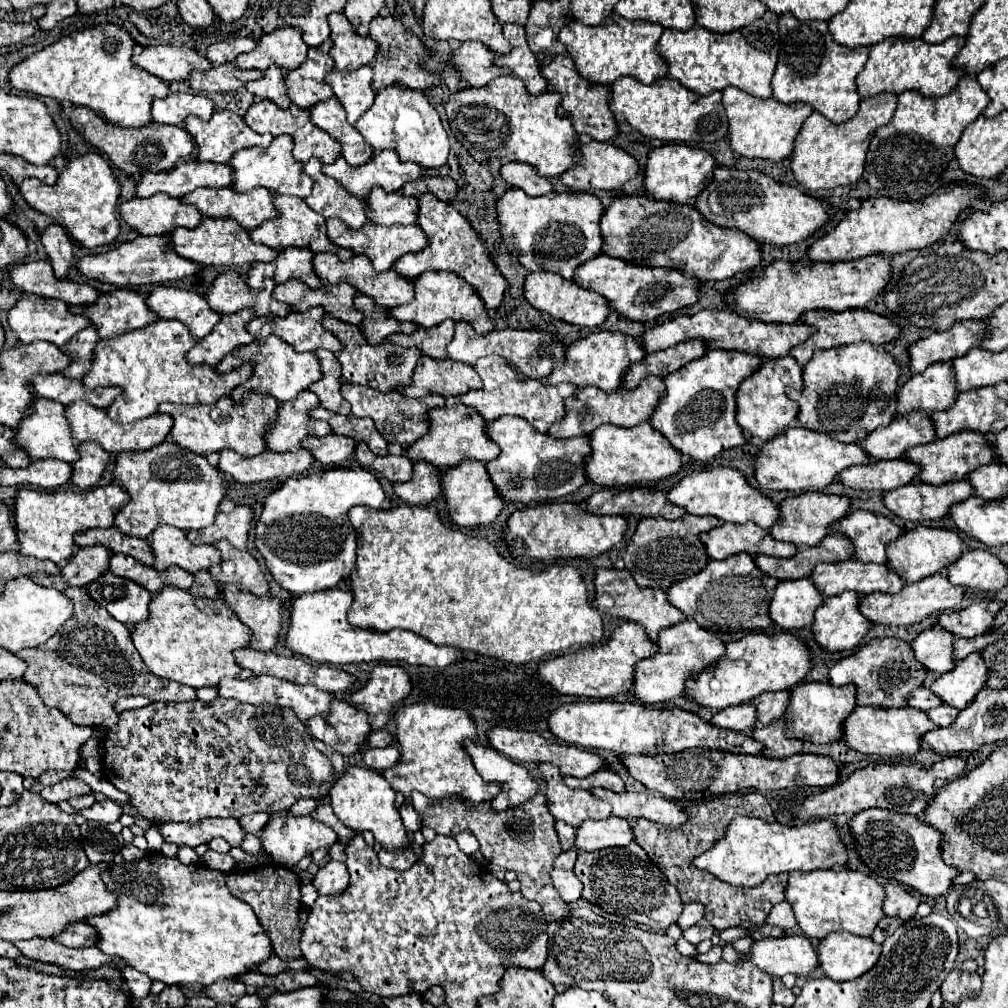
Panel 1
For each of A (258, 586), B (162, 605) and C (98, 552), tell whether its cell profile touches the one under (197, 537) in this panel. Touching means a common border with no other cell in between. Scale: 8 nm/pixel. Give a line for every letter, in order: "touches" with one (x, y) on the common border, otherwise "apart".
A: touches (229, 544)
B: apart
C: apart

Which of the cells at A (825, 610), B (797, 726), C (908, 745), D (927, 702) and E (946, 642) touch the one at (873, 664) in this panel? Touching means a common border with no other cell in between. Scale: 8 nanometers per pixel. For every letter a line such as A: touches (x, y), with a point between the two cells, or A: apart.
A: touches (856, 648)
B: touches (845, 685)
C: touches (881, 707)
D: touches (911, 692)
E: touches (917, 660)

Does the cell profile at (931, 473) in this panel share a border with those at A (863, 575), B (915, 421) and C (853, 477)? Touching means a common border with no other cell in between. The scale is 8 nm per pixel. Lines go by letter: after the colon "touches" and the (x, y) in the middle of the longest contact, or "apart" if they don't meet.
A: apart
B: touches (917, 444)
C: touches (915, 464)

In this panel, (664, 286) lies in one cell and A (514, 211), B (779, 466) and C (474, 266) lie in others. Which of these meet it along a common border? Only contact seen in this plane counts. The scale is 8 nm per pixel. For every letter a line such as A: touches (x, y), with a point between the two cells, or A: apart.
A: touches (584, 262)
B: apart
C: apart

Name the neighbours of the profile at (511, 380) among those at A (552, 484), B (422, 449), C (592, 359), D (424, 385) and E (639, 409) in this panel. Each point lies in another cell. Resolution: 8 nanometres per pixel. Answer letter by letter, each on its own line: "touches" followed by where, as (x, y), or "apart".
A: touches (522, 419)
B: touches (472, 409)
C: touches (558, 384)
D: touches (472, 389)
E: touches (565, 410)

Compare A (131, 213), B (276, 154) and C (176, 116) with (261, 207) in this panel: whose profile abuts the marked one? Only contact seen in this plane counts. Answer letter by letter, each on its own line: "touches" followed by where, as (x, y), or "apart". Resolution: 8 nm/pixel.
A: touches (192, 207)
B: touches (251, 190)
C: apart

